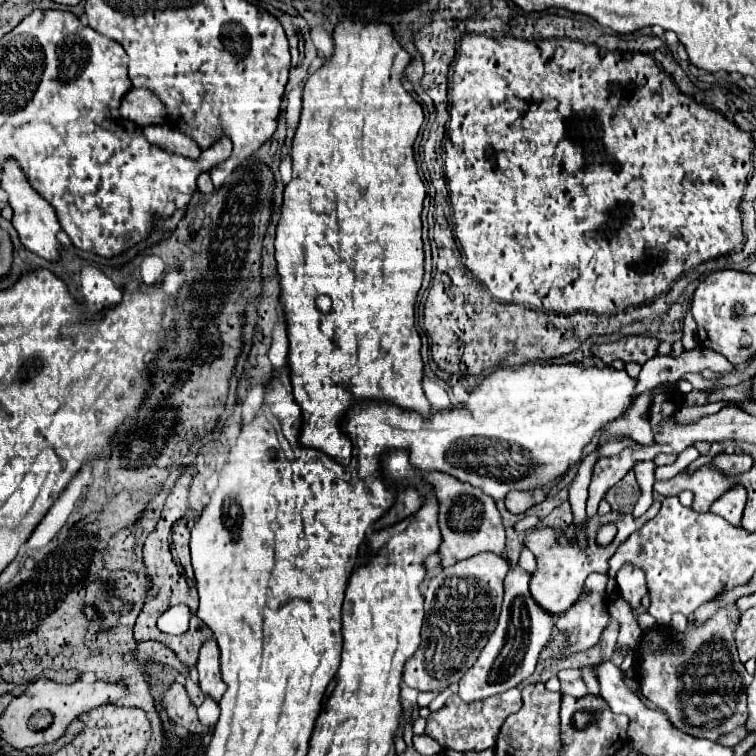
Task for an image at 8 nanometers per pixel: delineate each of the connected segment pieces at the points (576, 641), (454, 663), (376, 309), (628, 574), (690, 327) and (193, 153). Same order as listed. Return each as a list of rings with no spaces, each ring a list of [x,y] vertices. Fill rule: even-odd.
[[[592,573],[586,579],[586,597],[580,599],[576,605],[572,605],[564,615],[560,615],[556,619],[556,631],[564,633],[568,637],[568,645],[556,655],[556,659],[566,659],[578,651],[586,651],[590,647],[594,647],[600,641],[602,631],[606,629],[608,621],[610,621],[610,613],[608,613],[608,603],[606,603],[606,583],[608,577],[600,575],[600,573]]]
[[[480,553],[452,567],[442,569],[430,579],[424,593],[424,627],[422,643],[412,659],[406,661],[402,681],[418,691],[444,691],[460,681],[484,649],[488,635],[494,631],[500,605],[502,583],[510,563],[494,553]],[[438,639],[438,641],[436,641]]]
[[[342,23],[334,31],[334,57],[326,61],[316,73],[312,73],[306,81],[304,87],[304,97],[302,97],[302,117],[300,125],[296,129],[294,141],[292,141],[292,181],[284,189],[284,203],[282,203],[282,213],[280,221],[276,227],[276,261],[278,261],[278,273],[280,273],[280,287],[282,295],[280,301],[284,305],[286,321],[288,321],[288,339],[290,339],[290,351],[288,351],[288,365],[290,365],[290,379],[292,379],[292,389],[294,389],[294,399],[302,409],[304,417],[304,429],[300,435],[300,443],[304,447],[314,447],[318,451],[328,453],[334,457],[338,463],[348,465],[350,455],[352,455],[352,445],[350,439],[340,431],[340,421],[348,407],[360,401],[390,401],[398,407],[412,409],[428,417],[430,413],[430,403],[424,397],[422,391],[422,375],[424,375],[424,365],[420,359],[420,337],[414,325],[414,305],[416,305],[416,295],[422,285],[424,277],[424,251],[422,251],[422,221],[420,213],[424,207],[424,197],[426,197],[426,187],[416,171],[416,161],[412,153],[414,139],[418,137],[418,131],[424,121],[422,107],[412,99],[408,91],[402,87],[402,73],[406,65],[410,63],[410,55],[400,47],[400,43],[394,39],[392,29],[388,25],[362,25],[362,23]],[[318,295],[328,295],[332,299],[332,307],[328,313],[322,313],[316,307],[316,297]]]
[[[624,565],[618,575],[616,583],[620,589],[620,595],[636,609],[640,605],[640,599],[646,595],[646,573],[636,565]]]
[[[688,311],[684,315],[684,337],[682,337],[682,343],[686,349],[692,349],[698,345],[698,337],[696,337],[696,321],[692,317],[692,313]]]
[[[152,125],[152,127],[144,127],[144,137],[158,147],[164,147],[170,153],[182,155],[182,157],[190,157],[190,159],[198,159],[200,157],[200,147],[184,133],[180,133],[180,129],[172,129],[170,125]]]

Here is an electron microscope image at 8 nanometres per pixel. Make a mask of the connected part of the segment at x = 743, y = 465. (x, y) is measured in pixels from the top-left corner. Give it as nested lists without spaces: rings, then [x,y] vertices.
[[[740,453],[740,455],[718,455],[714,461],[712,461],[720,471],[724,471],[726,475],[740,475],[740,473],[746,473],[750,471],[750,467],[754,465],[752,457],[748,453]]]

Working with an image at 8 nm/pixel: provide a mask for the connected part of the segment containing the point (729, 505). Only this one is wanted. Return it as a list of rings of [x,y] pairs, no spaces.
[[[736,485],[732,487],[730,491],[726,491],[722,497],[718,497],[710,511],[724,517],[730,525],[740,525],[740,519],[742,519],[742,511],[744,511],[744,505],[746,505],[746,487],[744,485]]]

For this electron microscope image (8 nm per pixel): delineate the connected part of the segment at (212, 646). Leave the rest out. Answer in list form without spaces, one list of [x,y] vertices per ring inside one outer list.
[[[206,641],[202,645],[196,669],[198,669],[202,693],[212,697],[214,701],[220,701],[220,697],[226,691],[226,683],[222,681],[220,675],[220,649],[216,641]]]

